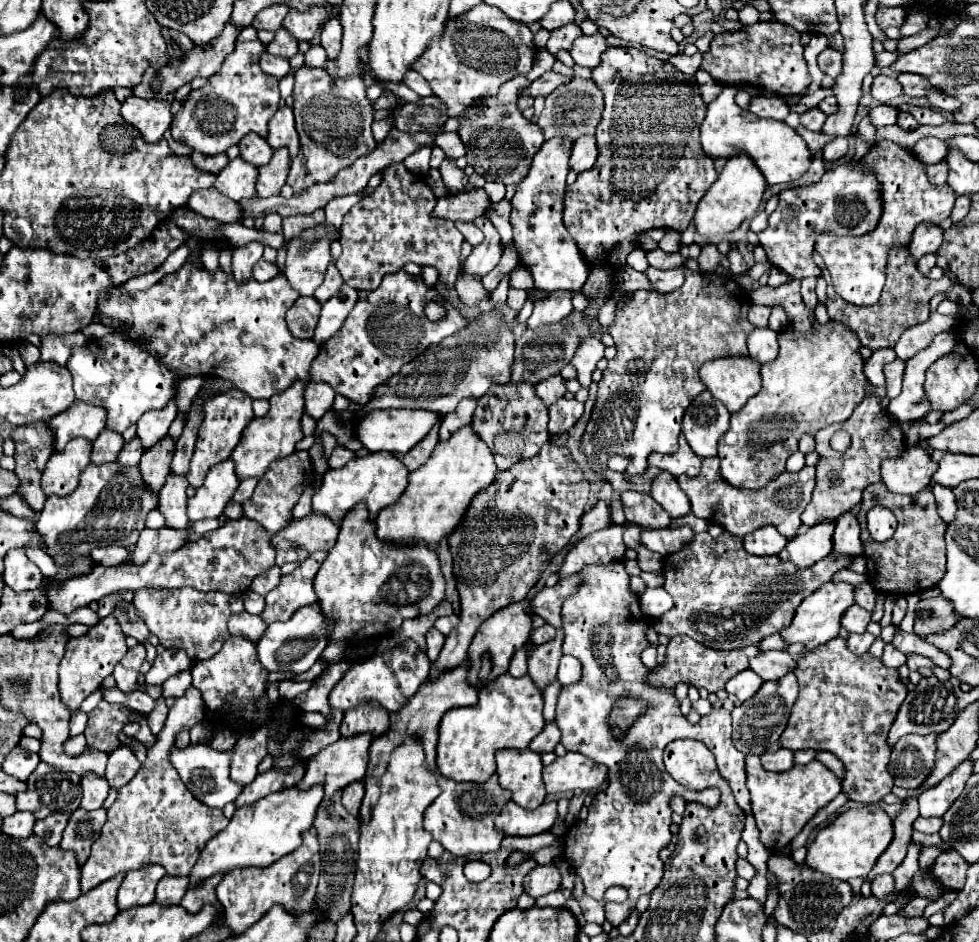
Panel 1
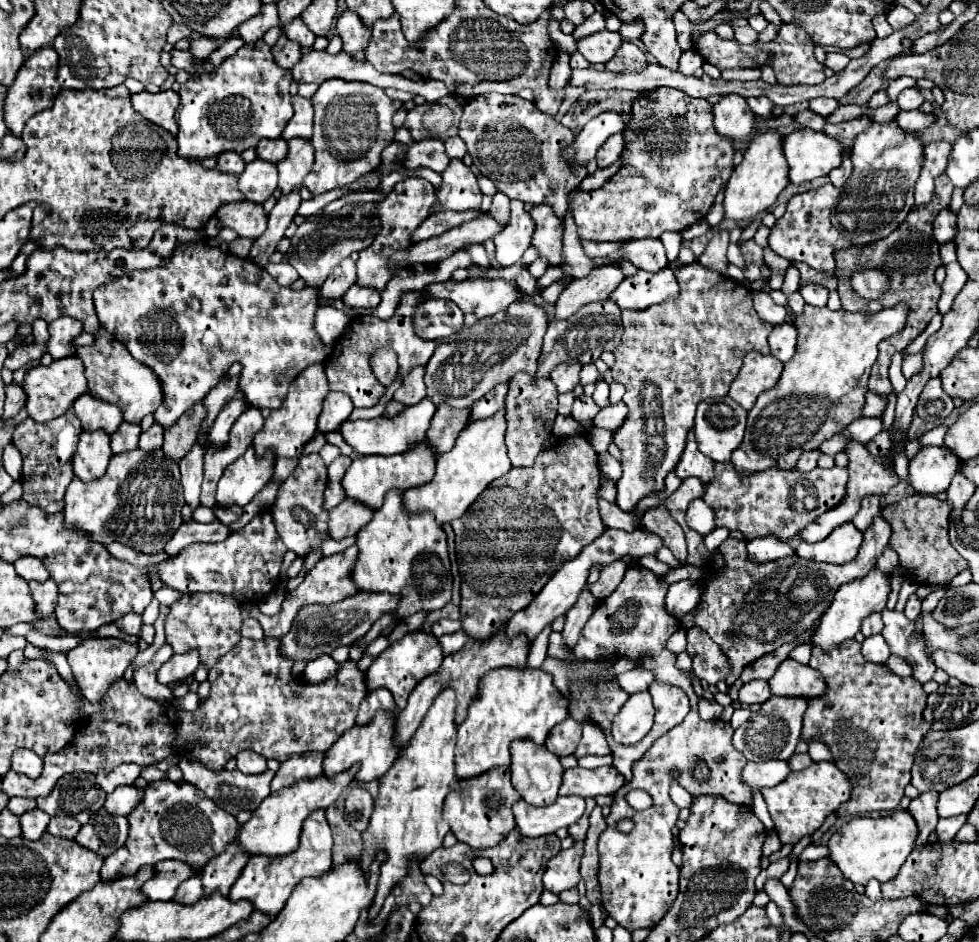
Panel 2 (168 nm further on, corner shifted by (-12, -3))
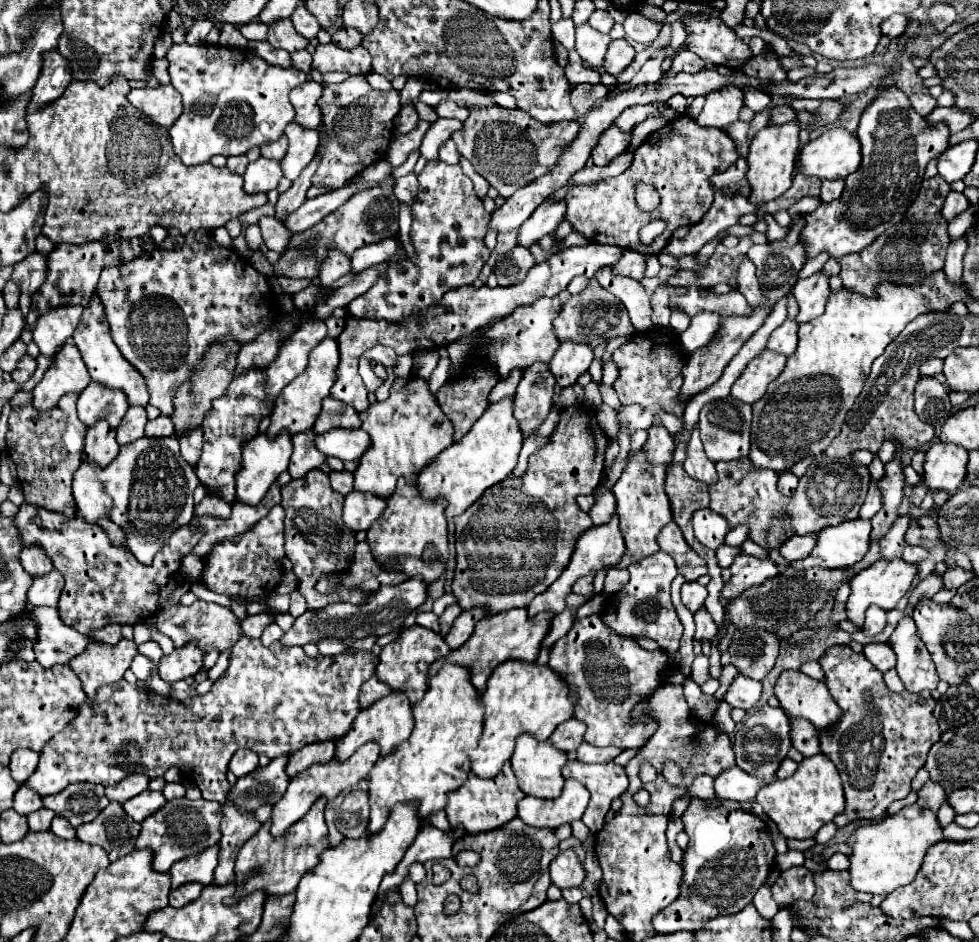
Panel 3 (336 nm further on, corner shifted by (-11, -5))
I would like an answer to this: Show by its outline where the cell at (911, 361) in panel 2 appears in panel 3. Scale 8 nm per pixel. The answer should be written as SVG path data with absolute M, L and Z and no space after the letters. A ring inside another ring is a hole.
M928 359L926 363L920 365L920 373L922 375L938 375L942 373L942 359Z

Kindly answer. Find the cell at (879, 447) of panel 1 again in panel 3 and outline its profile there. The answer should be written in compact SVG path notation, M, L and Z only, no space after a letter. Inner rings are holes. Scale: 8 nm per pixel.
M794 535L792 539L788 539L788 543L784 543L780 547L780 555L788 561L788 563L794 563L798 559L804 559L812 553L816 545L816 539L812 535L806 535L806 537L800 537L800 535Z

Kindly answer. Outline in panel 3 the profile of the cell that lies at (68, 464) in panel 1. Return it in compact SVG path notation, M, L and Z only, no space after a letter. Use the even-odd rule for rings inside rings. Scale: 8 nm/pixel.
M98 421L96 425L88 427L82 459L96 465L108 465L118 455L118 447L116 431L108 425L108 421Z

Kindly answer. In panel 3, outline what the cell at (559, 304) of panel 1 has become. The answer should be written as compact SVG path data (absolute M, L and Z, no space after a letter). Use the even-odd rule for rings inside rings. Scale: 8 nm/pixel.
M624 251L624 255L618 259L616 269L614 269L614 273L626 275L636 281L644 279L644 271L646 271L646 257L636 251Z

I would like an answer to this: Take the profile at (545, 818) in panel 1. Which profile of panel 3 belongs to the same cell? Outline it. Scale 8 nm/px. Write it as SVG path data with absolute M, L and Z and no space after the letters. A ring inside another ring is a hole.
M570 779L564 783L562 795L554 799L536 799L526 795L518 805L518 817L532 827L560 827L582 819L590 793L584 785Z

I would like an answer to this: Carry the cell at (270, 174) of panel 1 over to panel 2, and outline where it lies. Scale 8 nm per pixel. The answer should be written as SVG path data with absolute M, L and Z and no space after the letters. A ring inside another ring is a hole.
M291 139L287 145L289 145L287 157L281 163L277 163L279 189L283 195L291 193L297 185L301 185L313 165L313 147L309 141Z

